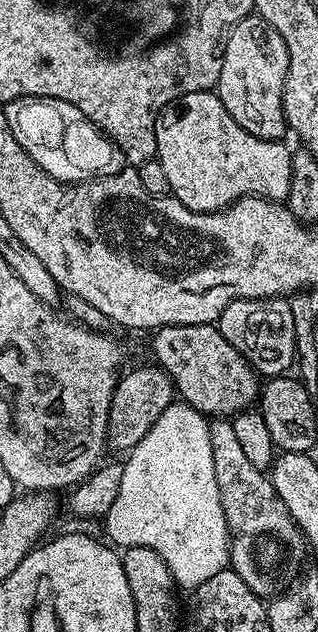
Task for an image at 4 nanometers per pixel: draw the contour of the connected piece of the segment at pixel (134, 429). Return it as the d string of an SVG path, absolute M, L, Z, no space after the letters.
M158 364L143 365L140 369L131 369L122 374L115 384L113 399L109 407L109 423L107 424L107 449L123 449L130 451L144 439L153 423L161 413L176 400L175 384L171 377Z

